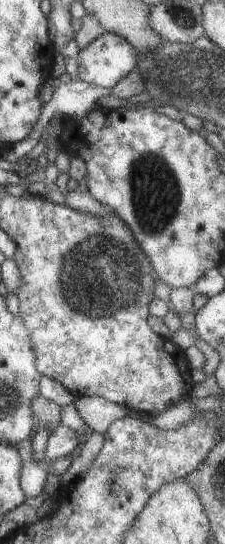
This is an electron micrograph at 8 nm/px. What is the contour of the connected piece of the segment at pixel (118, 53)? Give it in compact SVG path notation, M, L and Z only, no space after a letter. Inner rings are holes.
M104 31L85 49L78 51L78 77L94 86L112 88L123 76L136 69L138 55L126 39Z

